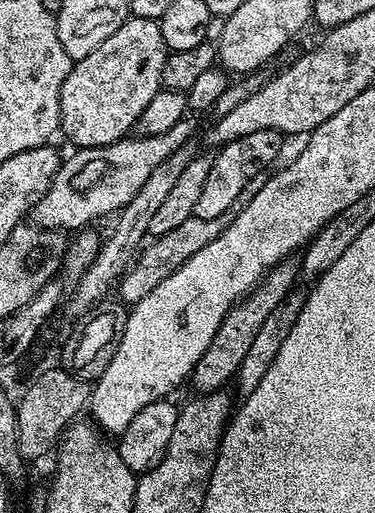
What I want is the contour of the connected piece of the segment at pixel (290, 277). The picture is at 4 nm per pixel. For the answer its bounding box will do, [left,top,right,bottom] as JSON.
[190,258,300,393]

